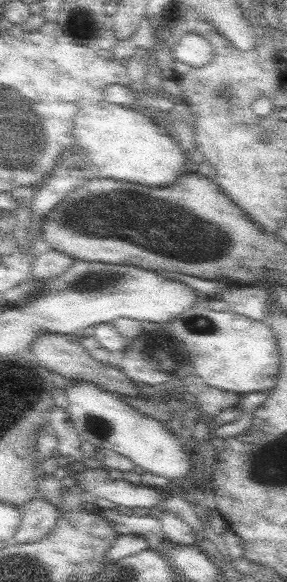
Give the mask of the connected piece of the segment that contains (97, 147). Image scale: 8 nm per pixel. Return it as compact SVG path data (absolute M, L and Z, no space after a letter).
M113 83L104 92L104 99L108 103L100 101L80 109L74 127L76 143L82 147L82 151L86 151L86 155L90 155L91 162L97 167L98 177L142 183L148 187L168 187L187 171L189 155L181 148L173 133L162 131L148 115L122 107L136 101L128 87Z

